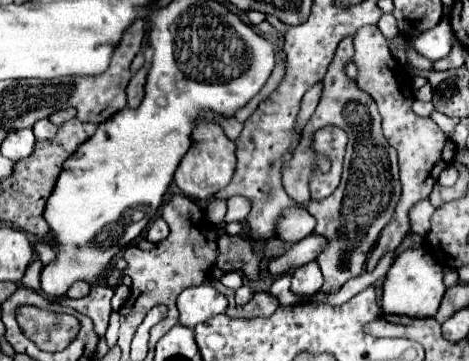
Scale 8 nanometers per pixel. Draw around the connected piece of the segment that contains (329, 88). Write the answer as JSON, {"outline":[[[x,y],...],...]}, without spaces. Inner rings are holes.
{"outline":[[[345,37],[335,57],[327,69],[327,75],[323,79],[323,95],[321,101],[309,119],[309,123],[303,127],[301,135],[301,147],[293,153],[293,159],[285,163],[283,171],[283,187],[291,199],[297,203],[307,203],[307,211],[317,219],[317,227],[313,233],[325,235],[331,243],[329,247],[317,257],[317,263],[323,273],[323,293],[337,291],[345,281],[357,277],[363,271],[363,263],[367,259],[367,253],[371,245],[377,241],[381,229],[391,221],[397,199],[401,195],[401,183],[399,183],[399,167],[397,167],[397,151],[387,143],[381,131],[381,115],[377,111],[375,101],[369,93],[357,87],[353,79],[347,77],[345,65],[353,59],[353,37]],[[325,125],[337,125],[349,135],[347,155],[343,163],[343,183],[337,187],[333,195],[329,195],[323,201],[311,201],[309,191],[305,189],[307,179],[305,171],[309,171],[311,163],[311,141],[319,127]]]}

